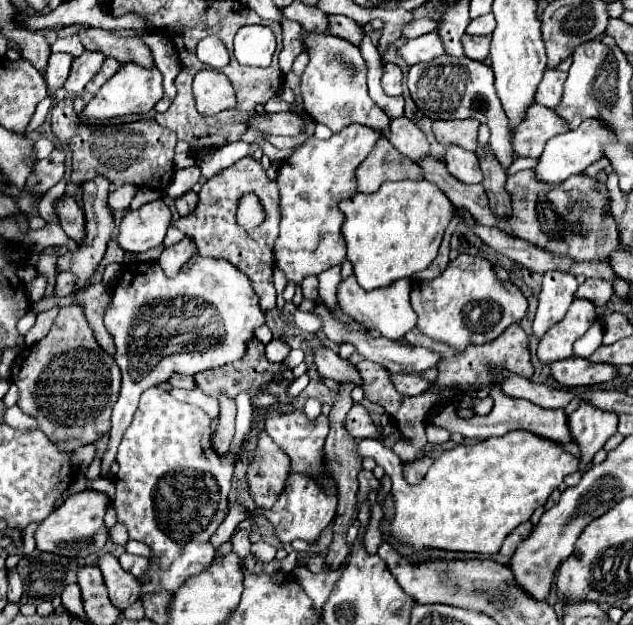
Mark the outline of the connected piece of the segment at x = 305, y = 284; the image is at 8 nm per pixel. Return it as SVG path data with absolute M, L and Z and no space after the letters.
M306 276L300 284L302 294L306 300L316 300L318 298L318 278L316 276Z

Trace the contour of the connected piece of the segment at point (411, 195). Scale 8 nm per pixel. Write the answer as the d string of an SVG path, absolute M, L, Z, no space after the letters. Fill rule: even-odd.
M384 182L374 194L354 194L338 204L344 214L342 238L346 242L346 258L354 268L354 276L364 290L384 288L400 278L410 278L416 272L422 272L430 266L430 262L438 254L438 246L442 242L444 230L454 218L452 202L432 184L432 182Z

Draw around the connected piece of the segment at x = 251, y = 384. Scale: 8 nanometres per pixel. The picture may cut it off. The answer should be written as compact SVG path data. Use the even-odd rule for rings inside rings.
M256 338L250 340L250 344L246 346L246 354L240 360L224 364L224 366L218 366L218 368L210 368L210 370L206 370L202 374L196 374L198 388L204 394L218 396L218 392L226 392L230 398L234 398L240 390L250 390L252 396L256 396L256 390L264 386L268 394L276 394L280 398L280 404L290 404L292 402L292 398L286 396L286 388L288 388L288 384L292 380L294 380L292 370L288 370L284 364L272 364L272 362L266 360L264 344L260 340L256 340ZM274 376L282 376L282 382L274 382Z

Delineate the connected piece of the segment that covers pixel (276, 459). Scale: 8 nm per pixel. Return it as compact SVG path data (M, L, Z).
M264 430L258 432L258 446L256 452L250 456L250 466L246 472L252 502L256 506L272 508L272 504L284 490L288 474L290 474L288 456L272 442L272 438Z

